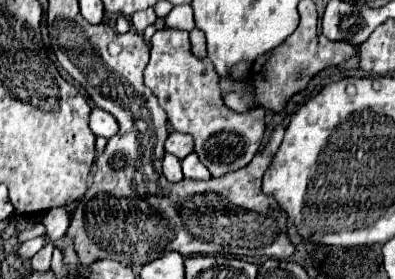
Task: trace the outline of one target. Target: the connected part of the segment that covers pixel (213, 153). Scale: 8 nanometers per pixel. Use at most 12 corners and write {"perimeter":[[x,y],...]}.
{"perimeter":[[188,32],[152,36],[144,84],[212,178],[250,164],[262,108],[224,104]]}

